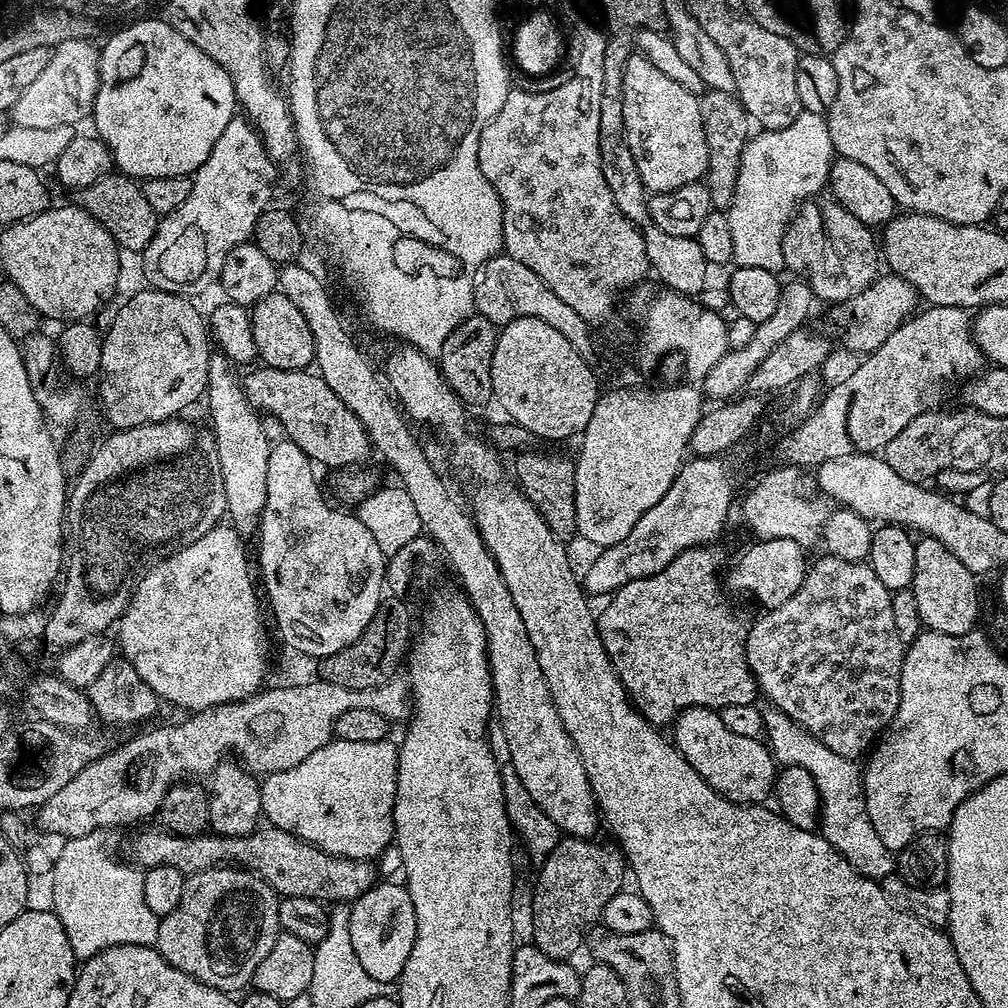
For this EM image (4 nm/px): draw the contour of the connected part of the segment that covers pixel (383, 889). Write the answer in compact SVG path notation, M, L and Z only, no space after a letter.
M377 883L376 887L350 904L351 945L358 954L358 961L362 962L370 977L382 983L399 981L416 937L414 902L410 902L407 887L397 884Z

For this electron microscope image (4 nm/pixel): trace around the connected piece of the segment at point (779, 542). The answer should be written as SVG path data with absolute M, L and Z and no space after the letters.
M774 538L773 540L757 539L755 543L750 545L737 558L736 565L729 570L728 576L726 572L727 587L733 593L735 593L734 591L749 592L761 604L761 609L777 608L778 606L782 606L782 602L786 602L786 598L794 598L794 594L798 594L798 588L802 586L804 576L810 567L809 557L804 557L804 552L806 552L805 545L794 542L790 538Z

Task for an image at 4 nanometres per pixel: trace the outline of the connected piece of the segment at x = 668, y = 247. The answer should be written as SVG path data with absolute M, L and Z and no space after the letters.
M613 38L607 41L602 67L604 89L598 110L598 155L601 158L603 177L606 178L606 186L610 186L610 194L614 194L614 206L618 206L618 210L622 210L622 214L642 230L646 258L654 276L656 272L657 278L664 283L665 289L681 292L683 296L695 297L700 294L696 292L703 290L710 271L709 262L702 254L702 246L698 246L696 239L691 236L678 238L678 234L666 234L666 230L658 230L658 226L652 223L648 213L649 193L638 174L634 154L630 154L630 146L626 142L624 115L620 105L620 87L629 55L630 49L626 45L619 44Z

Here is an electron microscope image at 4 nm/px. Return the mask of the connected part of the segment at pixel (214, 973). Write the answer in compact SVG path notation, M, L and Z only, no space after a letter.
M217 866L208 868L205 872L193 872L185 879L184 889L182 890L182 902L178 902L178 910L160 917L160 929L158 930L158 938L154 946L160 951L162 958L166 958L168 965L190 974L190 978L194 978L206 986L217 988L229 994L235 993L235 988L240 988L239 990L247 989L252 984L252 975L258 970L258 962L262 962L262 958L266 958L266 954L270 954L277 936L282 931L279 922L279 904L280 900L274 889L258 874L249 874L236 866Z

